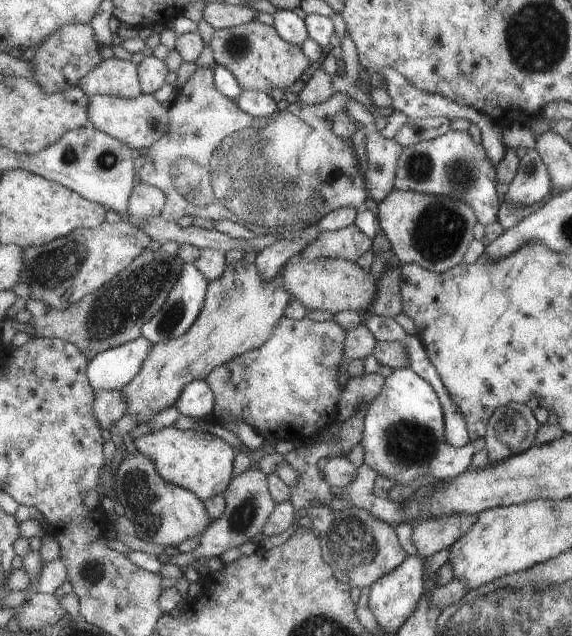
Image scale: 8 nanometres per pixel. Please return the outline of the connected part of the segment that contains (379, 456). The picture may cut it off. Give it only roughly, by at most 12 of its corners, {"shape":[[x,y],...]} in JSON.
{"shape":[[394,370],[365,411],[364,463],[442,484],[472,463],[447,445],[436,388]]}

